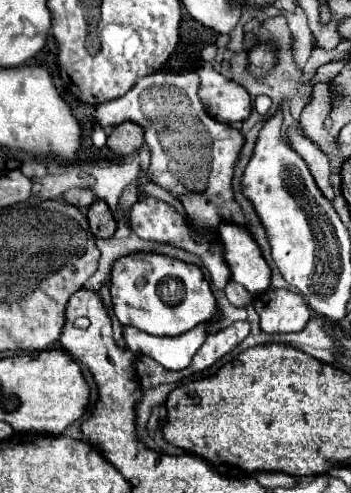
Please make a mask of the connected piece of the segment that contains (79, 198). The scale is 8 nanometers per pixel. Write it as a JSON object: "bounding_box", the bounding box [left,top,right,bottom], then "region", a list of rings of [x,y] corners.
{"bounding_box":[63,189,95,211],"region":[[[69,189],[63,193],[63,199],[65,199],[65,203],[69,203],[81,211],[87,211],[87,207],[95,201],[95,197],[89,189]]]}

